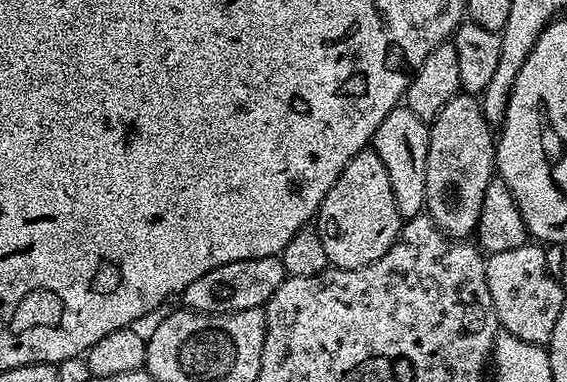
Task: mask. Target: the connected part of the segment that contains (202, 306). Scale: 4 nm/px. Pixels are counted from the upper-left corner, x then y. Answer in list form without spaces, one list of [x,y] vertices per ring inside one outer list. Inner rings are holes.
[[[263,256],[262,259],[239,260],[208,271],[181,293],[185,308],[197,313],[233,313],[238,310],[261,308],[267,304],[274,291],[287,277],[279,256]]]

